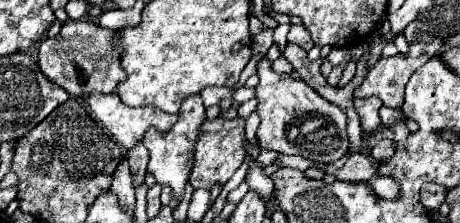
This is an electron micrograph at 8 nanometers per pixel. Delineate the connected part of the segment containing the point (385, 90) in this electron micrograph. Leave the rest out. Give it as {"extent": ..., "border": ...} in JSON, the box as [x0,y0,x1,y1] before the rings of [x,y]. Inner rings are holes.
{"extent":[355,39,443,109],"border":[[[433,39],[429,43],[411,43],[409,55],[395,55],[391,59],[383,57],[369,71],[367,79],[355,89],[355,97],[379,95],[385,107],[399,109],[403,105],[403,89],[409,77],[441,49],[443,49],[443,41]]]}

